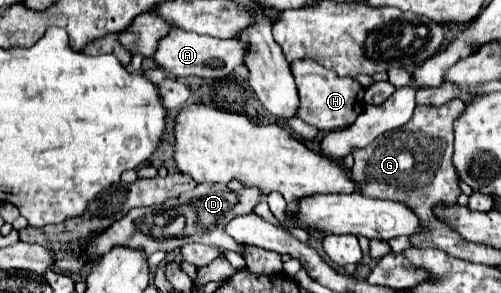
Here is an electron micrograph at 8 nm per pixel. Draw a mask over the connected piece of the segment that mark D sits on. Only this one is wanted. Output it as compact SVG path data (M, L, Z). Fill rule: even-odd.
M231 182L231 184L197 184L191 192L185 192L177 198L171 198L163 204L155 206L145 206L145 208L135 208L123 220L115 222L107 232L95 236L91 240L91 252L97 252L97 258L107 252L107 248L113 248L115 244L133 244L135 248L143 248L147 254L153 254L157 250L163 252L173 252L179 250L181 246L189 242L201 242L209 246L219 246L225 250L235 250L242 255L242 245L238 244L225 232L225 226L241 216L241 214L251 214L253 208L263 200L259 188L245 188L241 182ZM177 218L185 220L185 226L181 234L175 234L171 230L171 222Z

